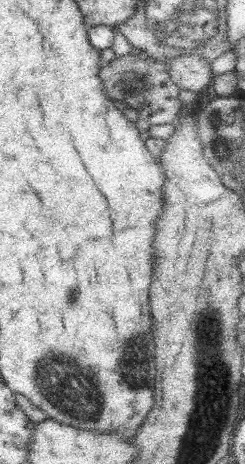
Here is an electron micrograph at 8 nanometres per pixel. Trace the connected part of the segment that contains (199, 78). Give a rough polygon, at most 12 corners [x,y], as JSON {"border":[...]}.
{"border":[[197,55],[170,58],[171,79],[196,94],[215,76]]}

